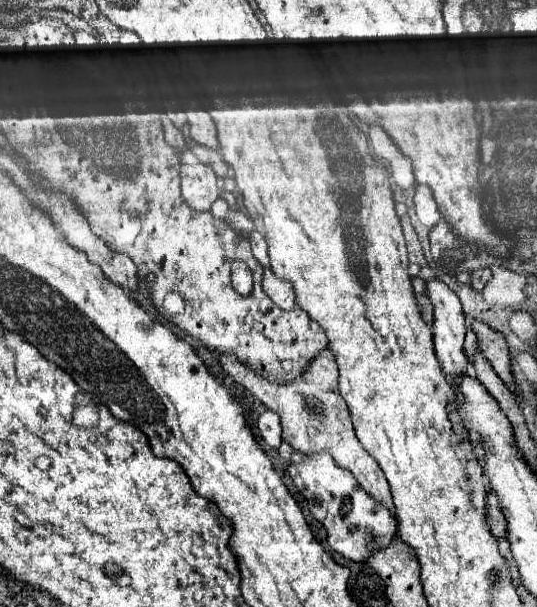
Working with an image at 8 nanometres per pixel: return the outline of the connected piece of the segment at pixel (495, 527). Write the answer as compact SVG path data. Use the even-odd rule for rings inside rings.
M487 507L487 523L489 523L491 533L493 533L495 537L505 537L505 529L507 529L507 525L505 525L505 519L499 517L499 511L497 511L497 509ZM491 513L497 513L497 517L493 517Z

